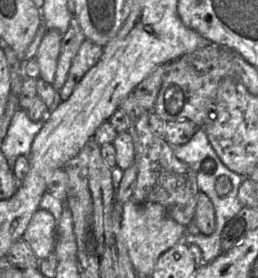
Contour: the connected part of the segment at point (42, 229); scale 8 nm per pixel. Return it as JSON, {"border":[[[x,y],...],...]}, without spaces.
{"border":[[[39,208],[32,216],[23,239],[30,246],[39,260],[54,251],[56,221],[47,210]]]}

